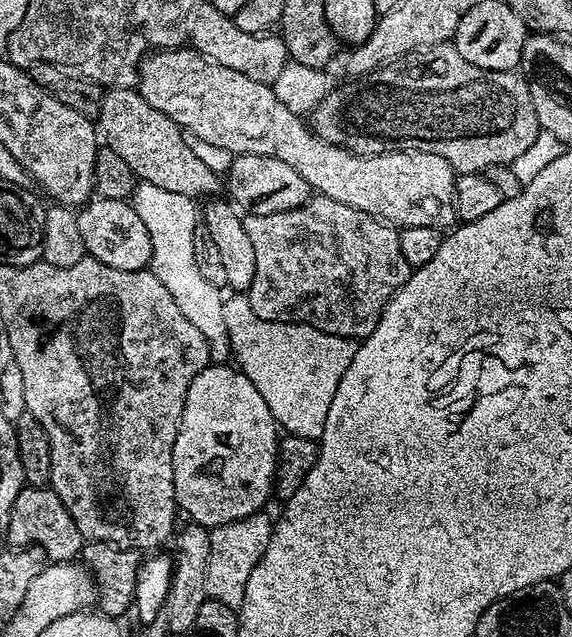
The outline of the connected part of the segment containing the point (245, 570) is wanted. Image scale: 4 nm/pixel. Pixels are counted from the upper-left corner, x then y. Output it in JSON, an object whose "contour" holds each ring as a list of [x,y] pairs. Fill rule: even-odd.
{"contour":[[[257,513],[230,521],[221,527],[211,528],[210,555],[206,565],[207,598],[217,599],[222,605],[233,609],[239,608],[246,593],[246,581],[250,581],[254,565],[258,565],[262,553],[266,553],[273,526],[273,516],[268,516],[268,513]]]}

